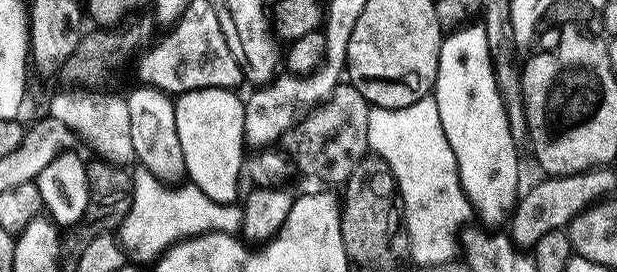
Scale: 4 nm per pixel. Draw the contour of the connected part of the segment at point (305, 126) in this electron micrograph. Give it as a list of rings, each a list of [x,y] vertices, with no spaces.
[[[342,82],[337,85],[332,96],[324,104],[317,105],[297,124],[288,128],[283,137],[284,155],[294,169],[313,180],[322,180],[322,185],[344,185],[351,170],[370,151],[367,138],[367,118],[371,105],[361,97],[352,84]]]

